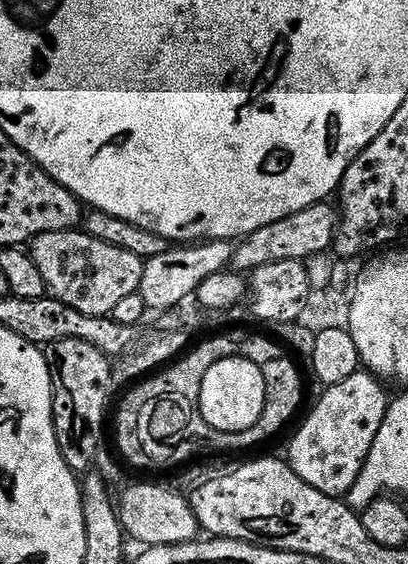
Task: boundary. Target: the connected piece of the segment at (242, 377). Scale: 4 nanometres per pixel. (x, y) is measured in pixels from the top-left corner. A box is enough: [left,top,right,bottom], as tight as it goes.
[200,356,268,435]

